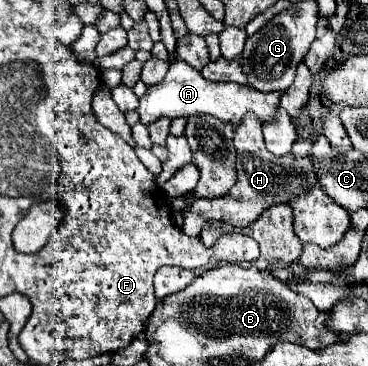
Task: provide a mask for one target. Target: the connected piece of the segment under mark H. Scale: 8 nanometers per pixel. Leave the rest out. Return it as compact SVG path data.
M248 113L242 121L242 125L234 127L234 147L238 151L238 161L236 161L236 169L238 169L238 183L232 187L232 191L226 197L220 199L196 199L192 209L184 213L184 227L182 231L188 237L198 237L200 229L206 221L216 219L222 223L228 223L232 227L244 229L248 227L252 221L256 221L256 217L260 217L260 213L264 209L268 209L268 205L276 205L276 203L292 203L292 199L296 199L304 189L310 187L320 187L320 181L316 181L316 169L312 165L312 157L294 157L294 155L284 155L284 157L274 157L272 153L268 153L266 145L264 145L264 135L262 135L262 123Z

